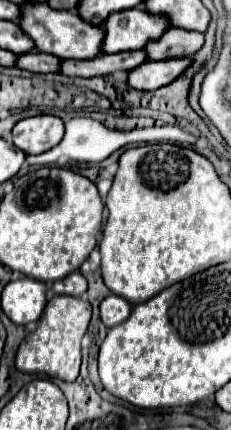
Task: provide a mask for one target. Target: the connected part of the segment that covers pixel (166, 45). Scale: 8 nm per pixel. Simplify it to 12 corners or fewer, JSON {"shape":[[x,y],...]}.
{"shape":[[171,27],[145,51],[149,59],[195,55],[205,43],[199,31]]}

